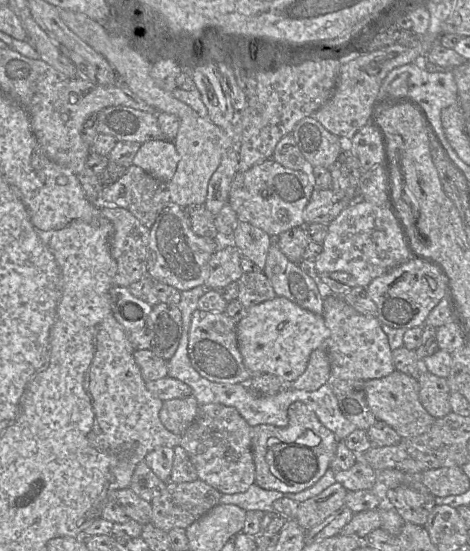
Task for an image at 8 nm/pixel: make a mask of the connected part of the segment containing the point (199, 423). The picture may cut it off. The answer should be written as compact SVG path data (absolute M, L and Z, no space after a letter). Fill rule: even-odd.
M210 403L199 406L195 419L179 444L187 452L198 478L223 494L245 492L255 483L251 426L231 406Z

